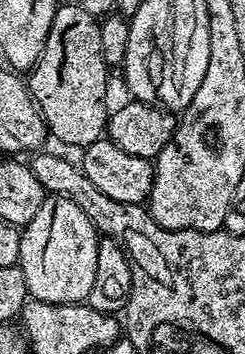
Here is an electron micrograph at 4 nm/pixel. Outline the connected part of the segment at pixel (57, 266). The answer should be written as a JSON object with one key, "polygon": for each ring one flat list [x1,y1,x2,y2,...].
{"polygon":[[45,194,42,209,38,209,34,221,27,223,20,232,19,266,26,277,28,294,32,299,43,303,83,303,87,300,90,288,94,286,94,272,98,261,98,245,101,236,96,227,65,195]]}

